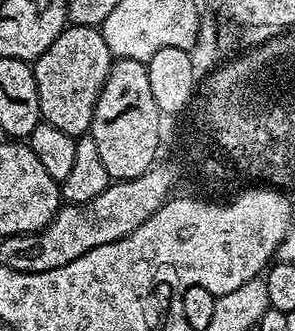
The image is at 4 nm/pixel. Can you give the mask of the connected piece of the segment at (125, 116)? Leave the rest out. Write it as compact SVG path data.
M121 58L111 63L111 71L97 96L97 104L93 108L93 120L89 137L97 143L101 161L105 163L105 172L113 180L139 178L157 161L155 153L159 150L159 121L161 115L157 108L157 100L153 100L153 91L149 85L149 72L146 65L137 59Z

